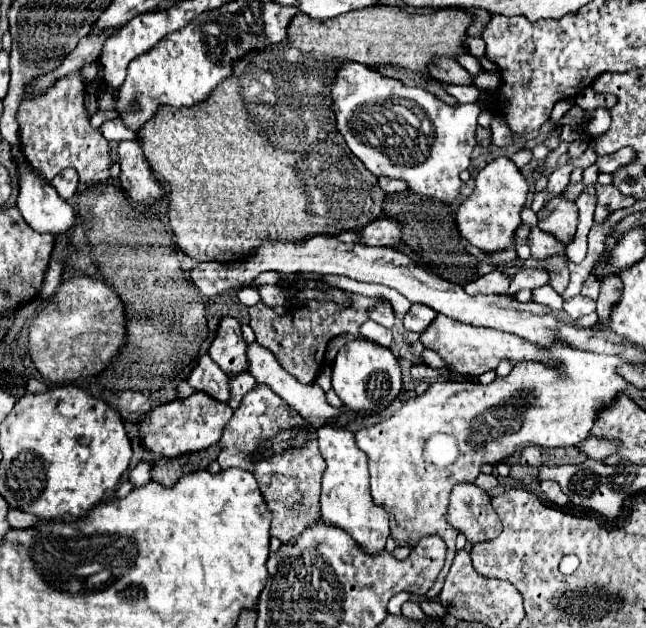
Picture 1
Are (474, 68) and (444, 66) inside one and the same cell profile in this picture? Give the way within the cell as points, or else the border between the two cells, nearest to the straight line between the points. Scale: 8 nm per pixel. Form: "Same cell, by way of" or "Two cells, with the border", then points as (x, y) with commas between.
Two cells, with the border (456, 58), (456, 61), (464, 69), (466, 69), (467, 73), (470, 73), (470, 75), (472, 76)

